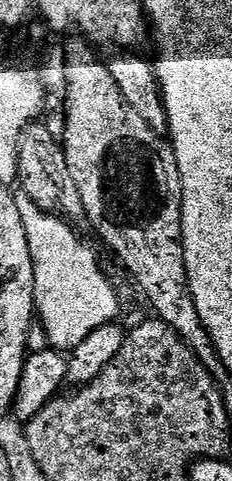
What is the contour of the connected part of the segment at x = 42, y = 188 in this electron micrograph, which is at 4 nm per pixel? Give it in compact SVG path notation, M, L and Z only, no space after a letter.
M38 122L31 124L22 136L17 183L40 210L62 217L67 222L85 221L84 202L80 198L80 190L76 190L72 170L68 170L63 141L59 137L57 140L48 129L41 128L40 125Z

